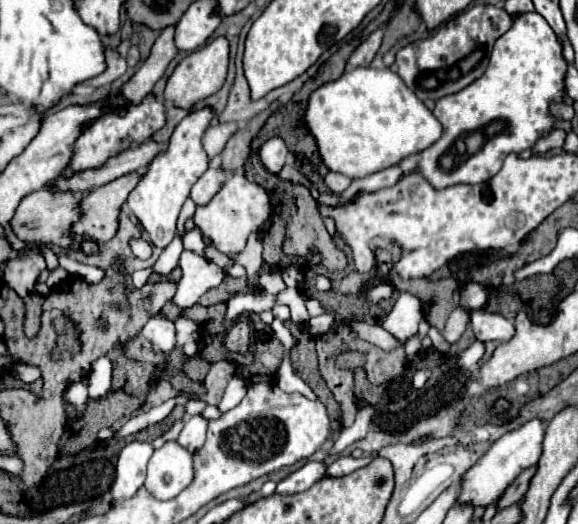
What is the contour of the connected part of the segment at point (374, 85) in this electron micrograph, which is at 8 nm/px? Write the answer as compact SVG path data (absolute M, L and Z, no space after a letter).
M357 67L351 73L343 73L337 81L321 85L317 91L313 91L305 113L305 123L317 139L323 163L331 171L343 173L349 179L359 179L375 171L393 167L401 159L431 147L443 135L441 123L425 107L425 103L419 101L417 95L401 81L401 77L395 71L373 67Z

